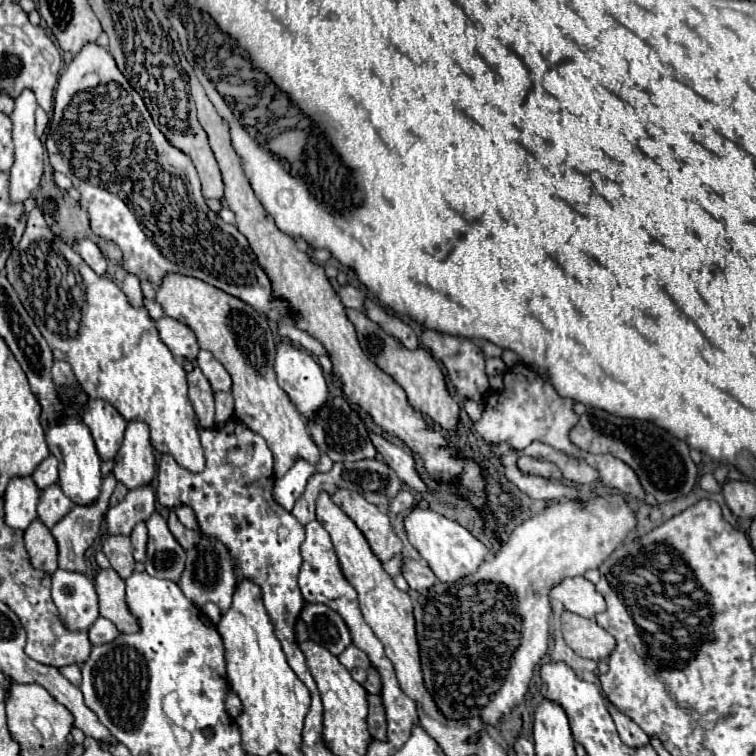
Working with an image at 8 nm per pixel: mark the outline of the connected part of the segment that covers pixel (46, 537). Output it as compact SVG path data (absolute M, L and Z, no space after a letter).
M33 520L31 526L25 530L23 540L25 540L31 566L47 574L53 574L57 570L57 544L49 528L43 526L39 520Z

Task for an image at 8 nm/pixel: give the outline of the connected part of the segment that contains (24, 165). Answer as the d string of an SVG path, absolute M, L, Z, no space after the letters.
M23 90L23 94L15 98L15 110L11 114L15 162L11 166L9 196L11 196L11 202L15 202L15 204L23 204L27 198L33 196L33 192L39 188L39 180L41 180L41 174L43 174L43 154L45 154L45 148L43 148L41 140L35 136L35 110L37 110L37 102L35 102L33 92Z

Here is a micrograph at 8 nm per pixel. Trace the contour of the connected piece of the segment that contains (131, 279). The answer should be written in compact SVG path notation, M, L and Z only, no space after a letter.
M131 274L125 276L123 292L125 292L125 296L127 296L131 306L135 306L135 308L143 306L143 294L141 294L141 286L139 286L139 278L137 276L131 276Z

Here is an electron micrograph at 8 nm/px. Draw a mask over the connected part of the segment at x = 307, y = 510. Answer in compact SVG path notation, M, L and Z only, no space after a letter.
M359 460L359 462L337 462L333 464L333 470L331 472L317 472L309 478L307 486L305 486L305 492L303 496L295 502L295 506L291 513L296 516L297 520L305 526L307 522L315 520L315 500L319 496L319 492L327 492L327 494L333 494L337 484L341 488L347 488L347 490L353 490L353 492L359 492L367 502L371 504L387 504L387 500L391 500L391 496L397 496L397 492L401 490L401 480L395 476L395 472L383 464L383 460Z

